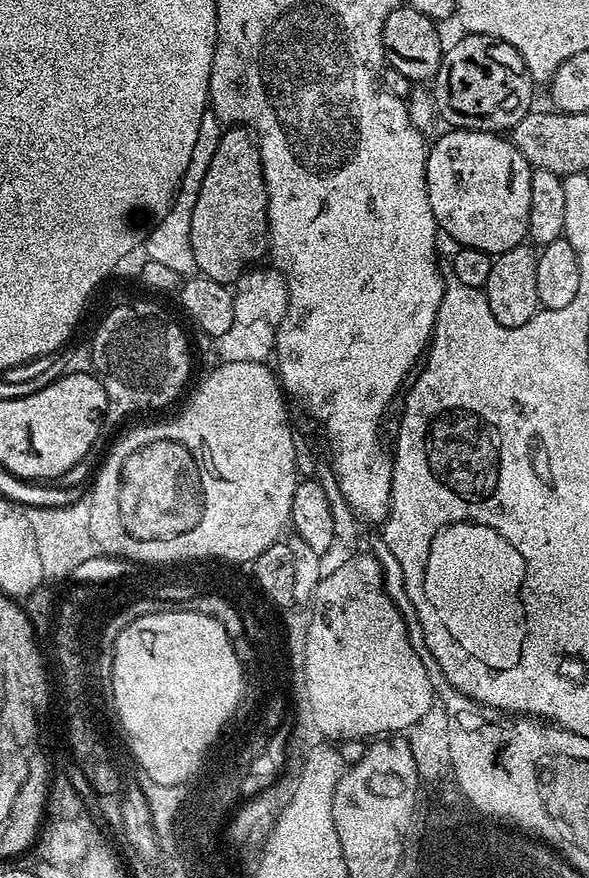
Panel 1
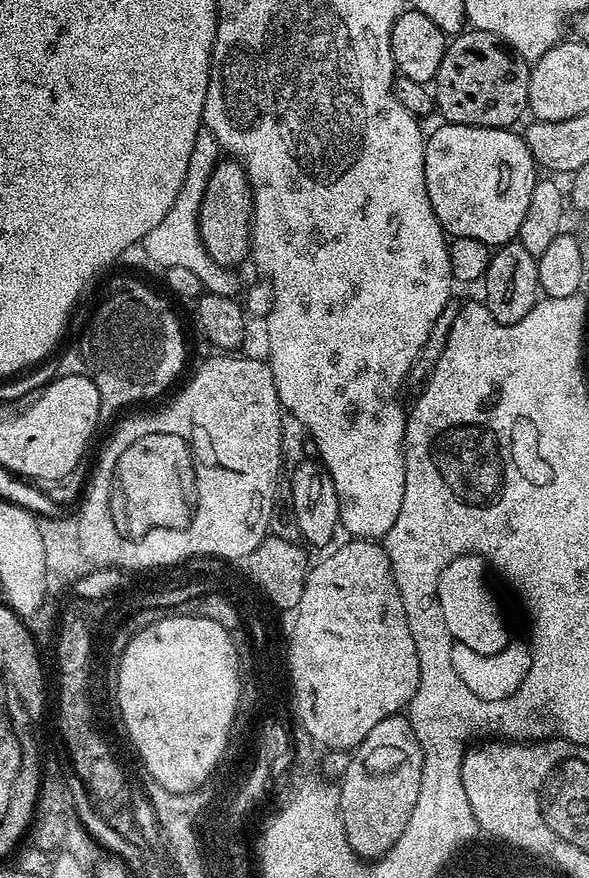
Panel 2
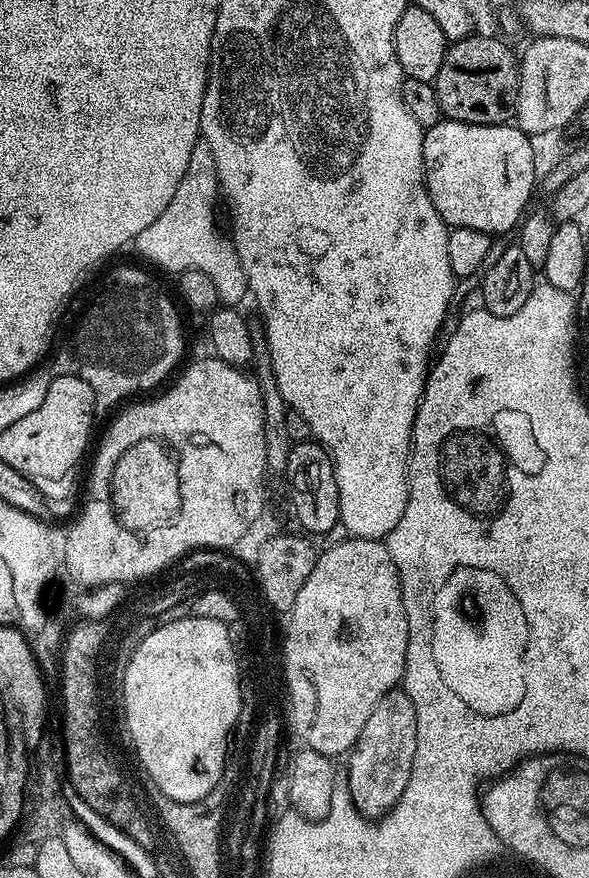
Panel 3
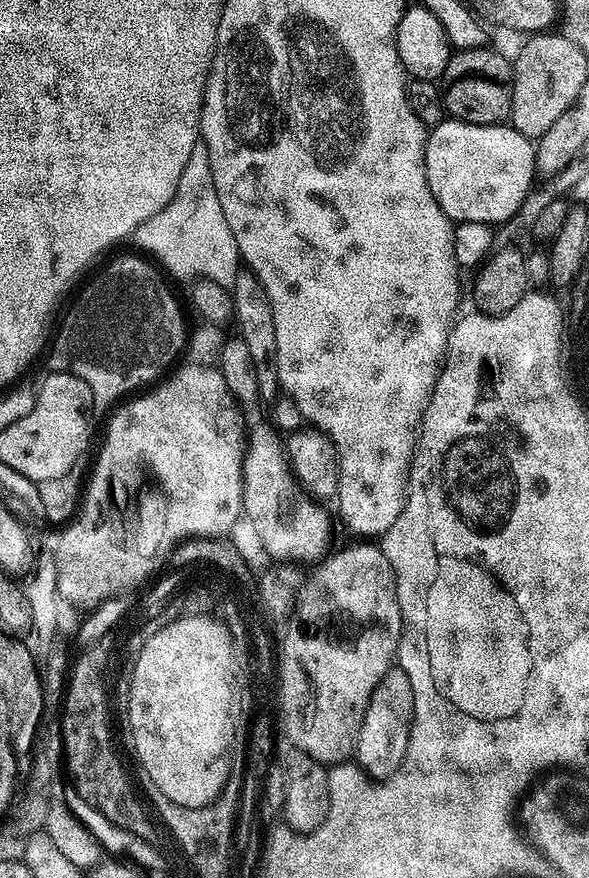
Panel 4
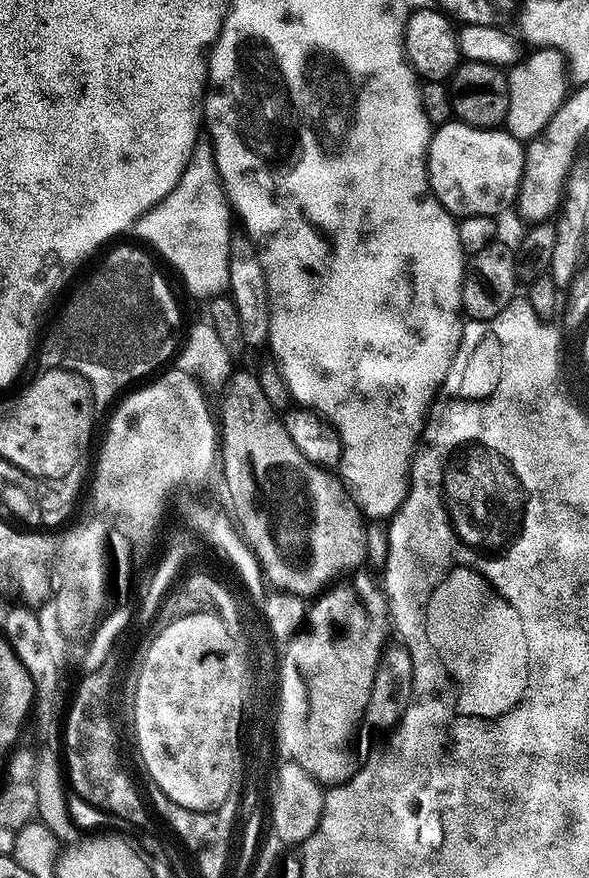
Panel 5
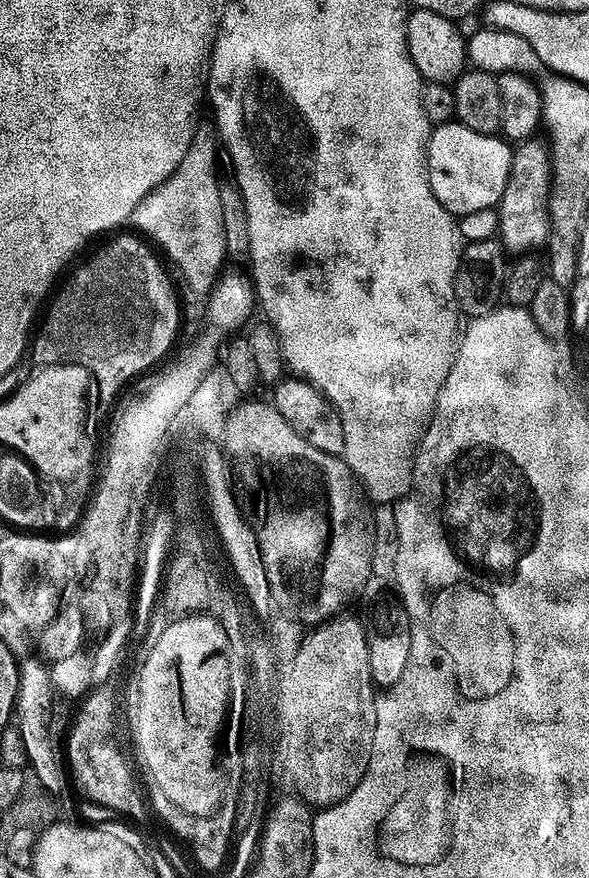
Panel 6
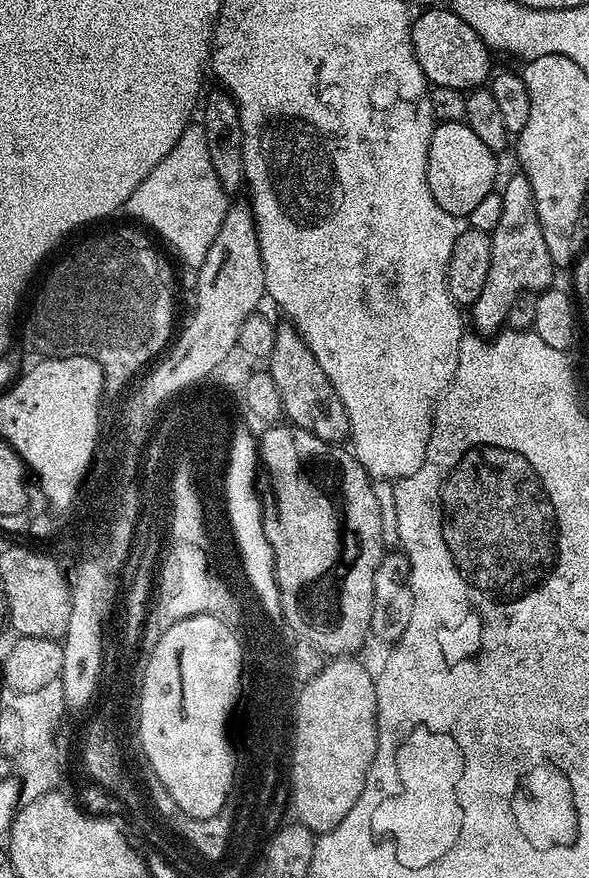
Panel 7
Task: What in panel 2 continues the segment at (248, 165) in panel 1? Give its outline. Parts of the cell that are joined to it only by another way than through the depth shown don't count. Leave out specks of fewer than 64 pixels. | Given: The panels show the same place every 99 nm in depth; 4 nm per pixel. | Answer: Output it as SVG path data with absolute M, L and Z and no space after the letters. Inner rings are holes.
M221 159L210 176L200 207L200 237L214 262L237 266L249 259L252 247L252 190L248 187L243 167L235 159Z

